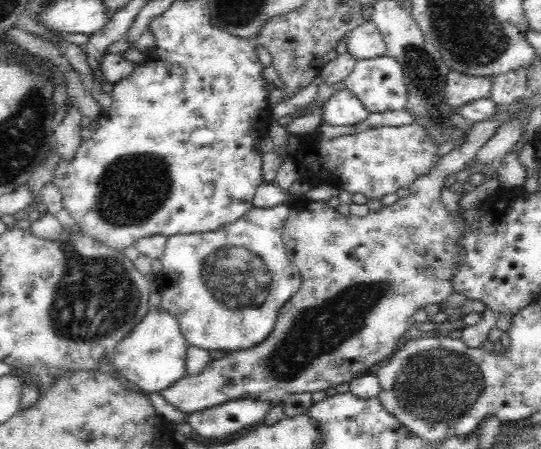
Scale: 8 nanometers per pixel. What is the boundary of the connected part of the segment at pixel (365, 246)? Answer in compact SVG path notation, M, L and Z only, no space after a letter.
M505 121L477 122L471 129L470 139L443 156L430 172L418 177L408 187L408 195L391 205L382 205L377 211L369 211L366 217L339 214L325 201L314 202L305 198L292 201L282 238L289 259L300 271L301 283L299 291L281 307L271 333L247 350L225 352L223 357L212 360L199 375L183 376L160 394L185 414L203 411L226 401L249 398L267 400L268 403L275 400L278 405L290 393L313 393L328 387L335 388L343 381L370 373L377 363L384 362L396 349L399 337L413 327L413 315L419 309L433 303L440 304L455 292L452 279L455 262L462 255L458 241L463 226L456 213L452 214L441 203L443 179L462 171Z

